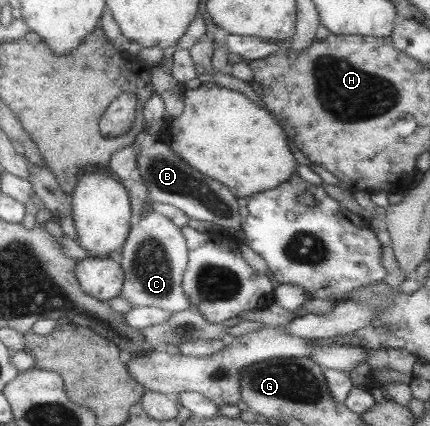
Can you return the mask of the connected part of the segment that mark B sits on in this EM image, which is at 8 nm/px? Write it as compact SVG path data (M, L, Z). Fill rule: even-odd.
M145 130L136 136L136 141L142 148L137 156L138 170L148 188L150 201L172 204L190 218L212 222L234 233L236 241L240 238L243 224L240 205L238 197L232 194L227 186L192 168L182 157L178 157L178 153L174 153L174 150L162 143L157 134Z

